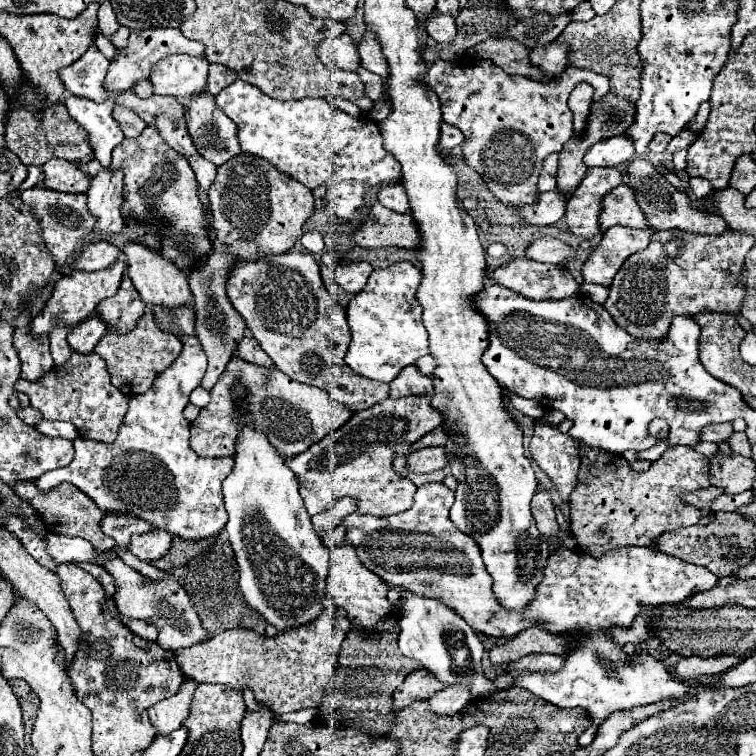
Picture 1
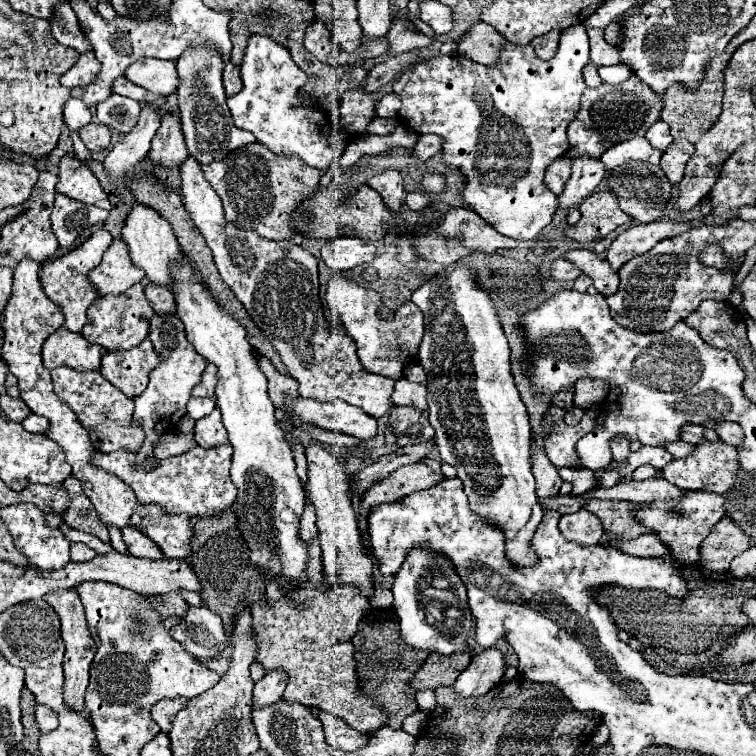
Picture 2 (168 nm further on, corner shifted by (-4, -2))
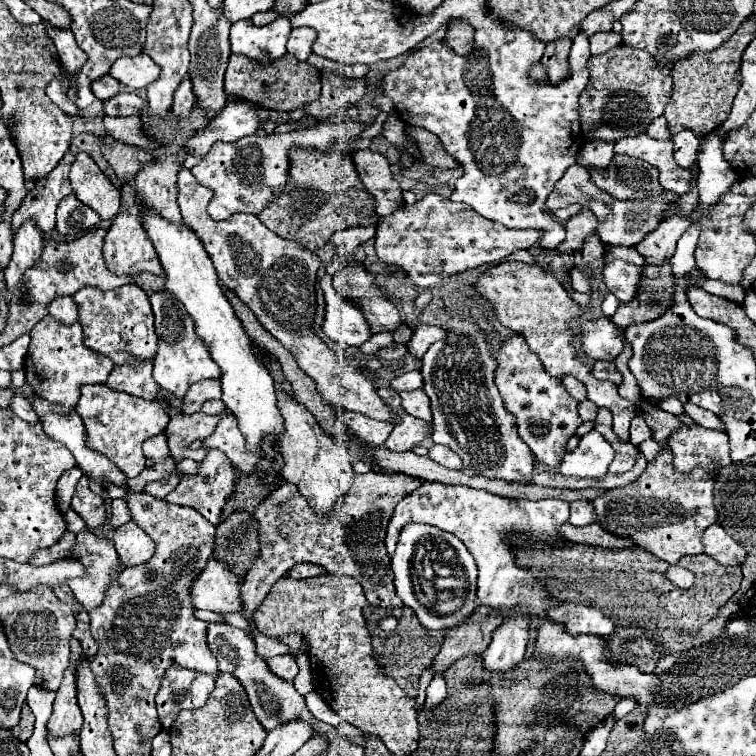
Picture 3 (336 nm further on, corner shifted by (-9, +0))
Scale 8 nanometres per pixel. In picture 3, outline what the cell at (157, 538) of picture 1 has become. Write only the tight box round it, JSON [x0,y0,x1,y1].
[113,522,155,566]

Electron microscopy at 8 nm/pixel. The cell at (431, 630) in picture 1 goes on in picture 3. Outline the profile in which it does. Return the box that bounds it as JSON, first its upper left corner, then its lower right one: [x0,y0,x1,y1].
[391,524,477,630]

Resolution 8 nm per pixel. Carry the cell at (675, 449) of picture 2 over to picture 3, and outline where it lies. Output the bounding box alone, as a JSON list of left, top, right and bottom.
[629,416,652,446]

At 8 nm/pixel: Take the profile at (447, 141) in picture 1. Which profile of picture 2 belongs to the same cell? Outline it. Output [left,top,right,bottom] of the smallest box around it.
[412,134,444,160]

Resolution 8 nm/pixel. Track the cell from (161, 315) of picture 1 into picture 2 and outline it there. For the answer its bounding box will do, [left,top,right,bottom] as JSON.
[144,284,176,314]

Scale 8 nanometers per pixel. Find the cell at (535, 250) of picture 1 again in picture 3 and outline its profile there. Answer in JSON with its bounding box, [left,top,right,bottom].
[603,260,643,302]

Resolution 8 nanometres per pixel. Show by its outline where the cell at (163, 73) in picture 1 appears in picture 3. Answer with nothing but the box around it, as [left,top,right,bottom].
[109,54,159,88]

